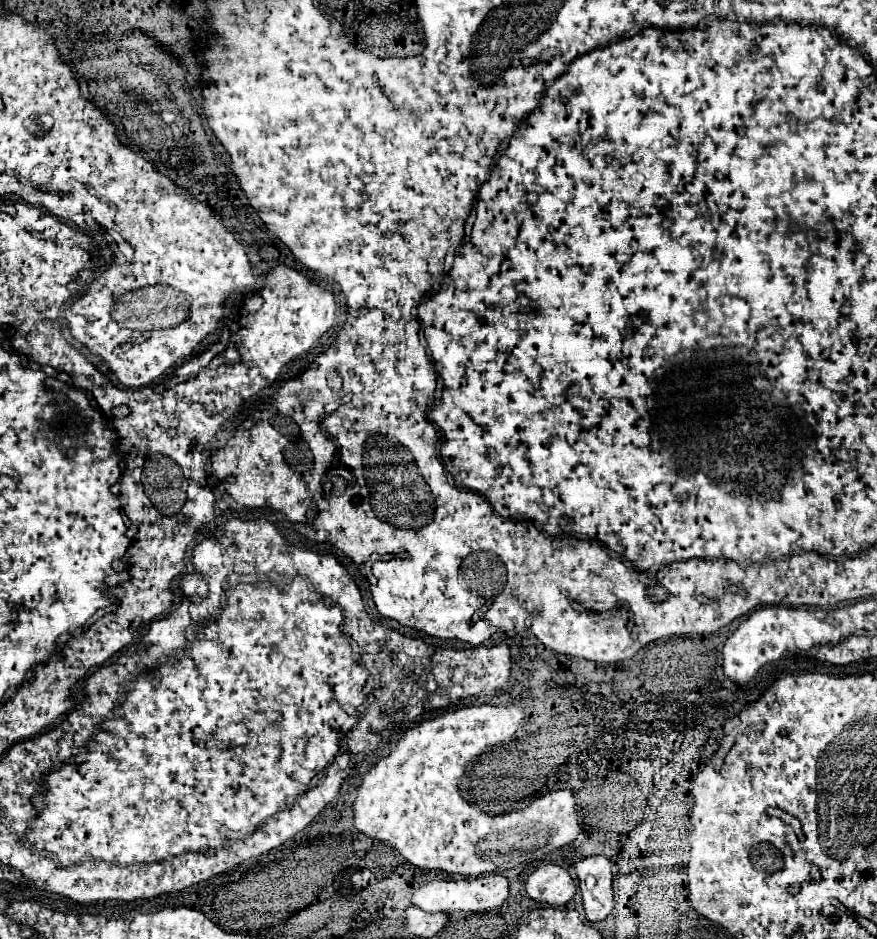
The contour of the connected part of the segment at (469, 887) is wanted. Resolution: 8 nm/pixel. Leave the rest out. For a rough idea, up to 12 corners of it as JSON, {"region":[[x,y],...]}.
{"region":[[507,878],[433,880],[411,904],[435,912],[483,912],[505,902]]}

